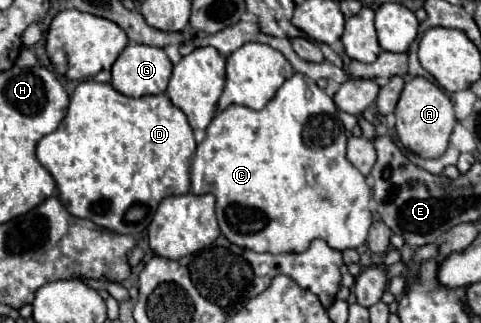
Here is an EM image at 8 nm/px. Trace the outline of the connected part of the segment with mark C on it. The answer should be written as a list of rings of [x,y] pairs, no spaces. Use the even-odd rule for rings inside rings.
[[[295,74],[293,78],[283,82],[283,86],[277,90],[277,94],[269,100],[269,104],[263,110],[251,110],[245,106],[229,106],[227,110],[219,112],[211,120],[211,124],[207,128],[207,138],[201,142],[201,146],[197,146],[197,152],[191,160],[190,192],[195,195],[211,193],[215,196],[219,228],[227,240],[231,240],[233,244],[237,244],[241,248],[251,248],[255,252],[275,252],[275,254],[305,252],[309,248],[311,240],[317,240],[317,238],[325,240],[333,250],[339,250],[339,252],[347,250],[347,248],[359,248],[367,240],[367,232],[371,226],[371,210],[369,210],[371,192],[367,188],[365,176],[347,160],[345,146],[347,146],[347,136],[345,136],[343,122],[337,120],[337,106],[333,102],[333,98],[329,98],[317,84],[307,84],[301,74]],[[311,118],[313,118],[313,136],[303,136],[303,130],[311,122]]]

